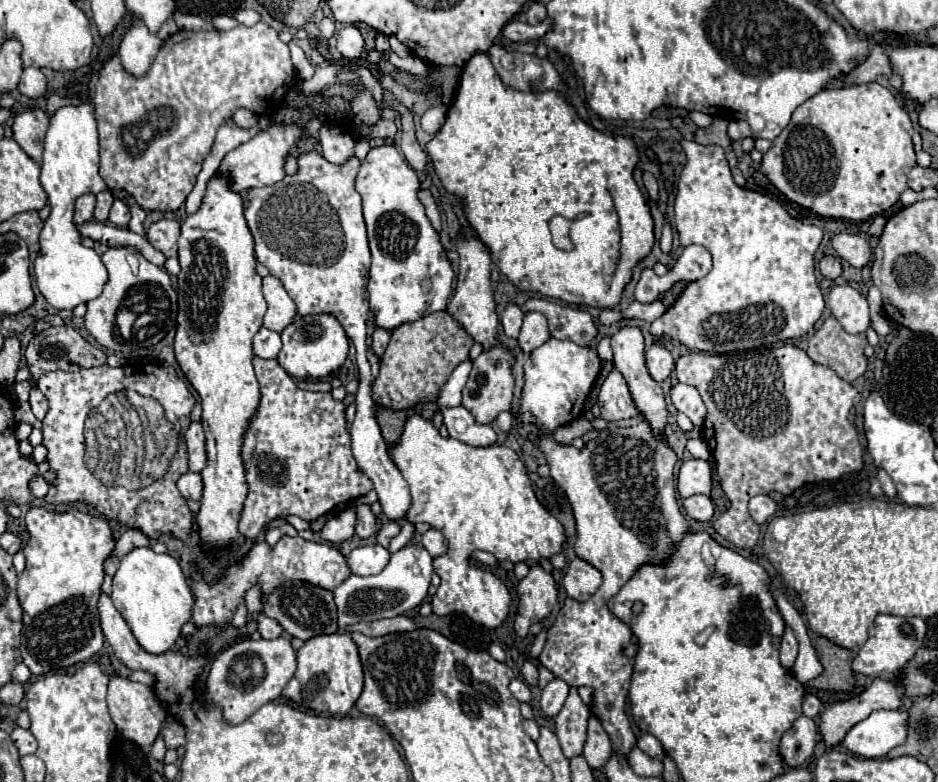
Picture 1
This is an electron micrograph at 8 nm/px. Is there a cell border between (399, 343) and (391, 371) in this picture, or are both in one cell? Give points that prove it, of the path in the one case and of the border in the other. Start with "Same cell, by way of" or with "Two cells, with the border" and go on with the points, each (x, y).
Same cell, by way of (396, 357)

